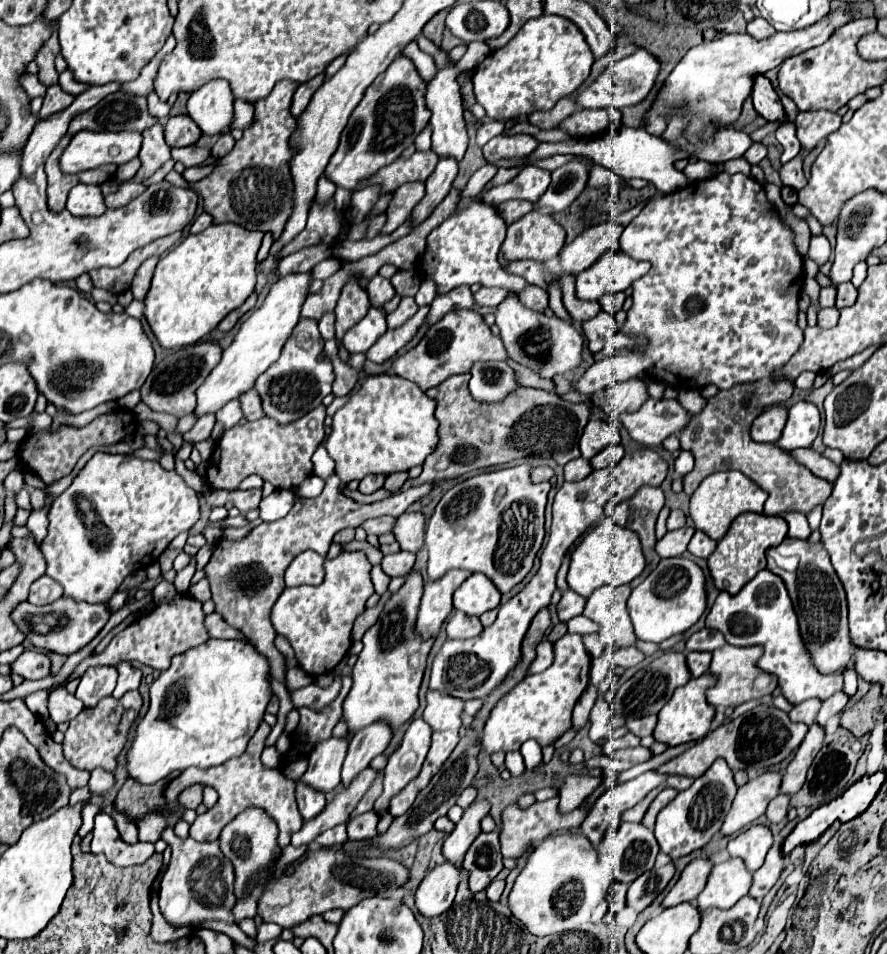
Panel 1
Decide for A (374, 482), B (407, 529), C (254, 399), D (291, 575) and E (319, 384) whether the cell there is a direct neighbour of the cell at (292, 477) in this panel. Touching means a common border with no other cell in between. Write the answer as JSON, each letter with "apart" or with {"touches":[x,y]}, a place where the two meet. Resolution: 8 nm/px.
{"A":"apart","B":"apart","C":{"touches":[257,419]},"D":"apart","E":{"touches":[295,419]}}

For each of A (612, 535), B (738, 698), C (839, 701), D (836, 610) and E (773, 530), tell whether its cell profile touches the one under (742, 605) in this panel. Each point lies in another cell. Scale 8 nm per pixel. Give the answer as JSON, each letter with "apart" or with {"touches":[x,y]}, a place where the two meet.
{"A":"apart","B":{"touches":[757,661]},"C":{"touches":[832,694]},"D":{"touches":[808,648]},"E":{"touches":[742,587]}}

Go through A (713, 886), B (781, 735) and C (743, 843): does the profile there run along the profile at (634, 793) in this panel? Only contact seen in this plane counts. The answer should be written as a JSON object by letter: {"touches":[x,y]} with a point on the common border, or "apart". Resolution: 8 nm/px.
{"A":"apart","B":{"touches":[661,773]},"C":"apart"}

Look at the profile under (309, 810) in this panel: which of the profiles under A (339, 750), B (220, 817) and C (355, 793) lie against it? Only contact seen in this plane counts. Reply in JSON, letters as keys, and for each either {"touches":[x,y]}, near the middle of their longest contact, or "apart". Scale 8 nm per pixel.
{"A":{"touches":[311,786]},"B":{"touches":[296,802]},"C":{"touches":[317,813]}}

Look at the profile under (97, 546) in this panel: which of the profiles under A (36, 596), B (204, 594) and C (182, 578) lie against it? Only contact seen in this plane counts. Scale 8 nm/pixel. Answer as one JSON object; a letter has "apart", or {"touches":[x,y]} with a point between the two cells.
{"A":{"touches":[57,582]},"B":"apart","C":"apart"}

